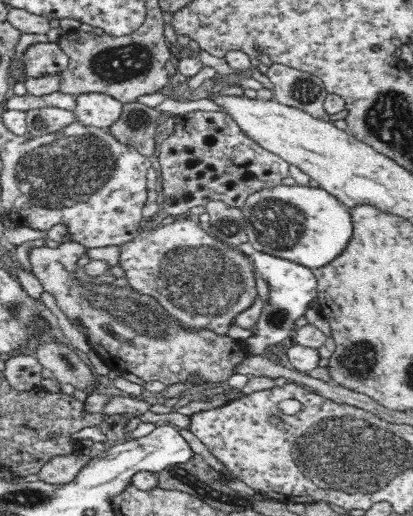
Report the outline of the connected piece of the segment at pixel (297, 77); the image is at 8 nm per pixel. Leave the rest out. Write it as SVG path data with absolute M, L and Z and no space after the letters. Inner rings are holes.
M273 63L266 76L274 84L275 100L321 120L328 120L324 102L328 92L323 81L311 73Z

